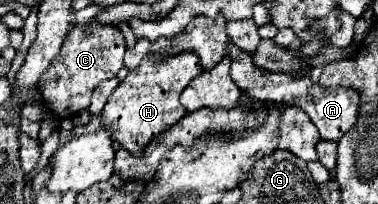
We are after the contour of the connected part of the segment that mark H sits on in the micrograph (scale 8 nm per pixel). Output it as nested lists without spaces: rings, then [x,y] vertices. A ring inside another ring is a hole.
[[[182,52],[180,56],[170,56],[168,60],[148,60],[144,58],[138,68],[134,68],[110,94],[106,106],[102,108],[102,128],[106,128],[122,148],[126,148],[134,158],[144,156],[144,148],[172,124],[186,116],[184,106],[178,102],[182,90],[202,74],[198,56],[192,52]]]

